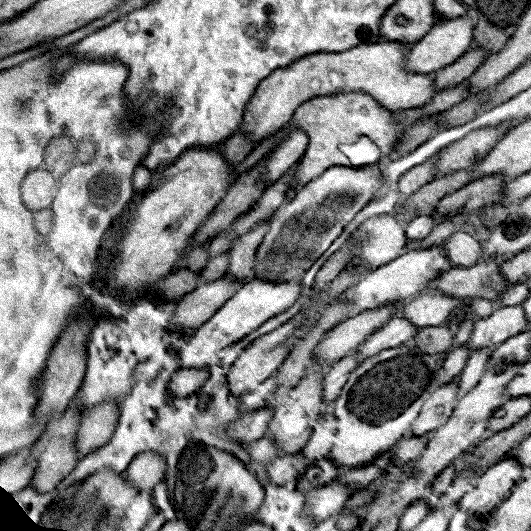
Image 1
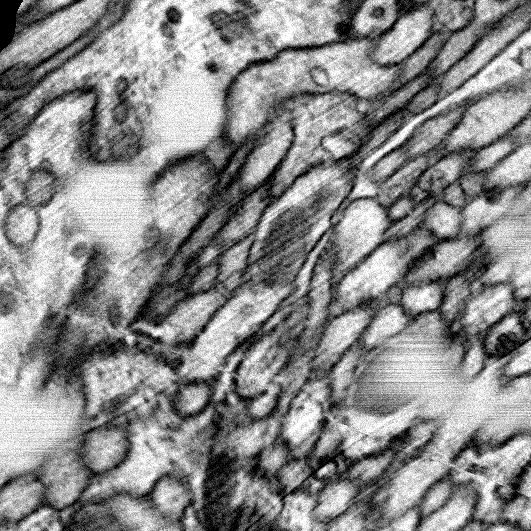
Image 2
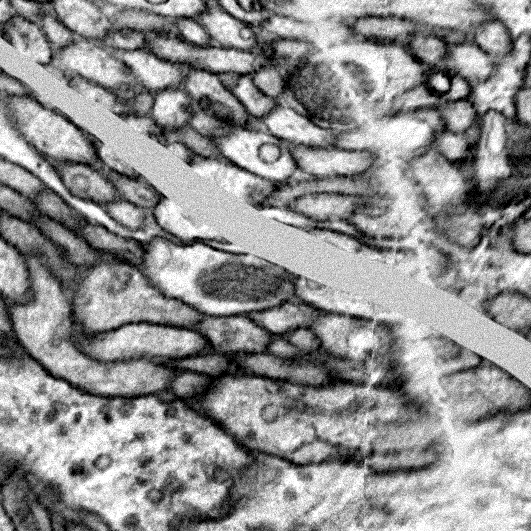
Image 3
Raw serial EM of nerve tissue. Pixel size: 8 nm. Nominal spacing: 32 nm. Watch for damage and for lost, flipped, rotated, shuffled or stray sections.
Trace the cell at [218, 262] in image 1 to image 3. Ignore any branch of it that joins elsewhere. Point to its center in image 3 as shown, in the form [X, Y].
[303, 339]

